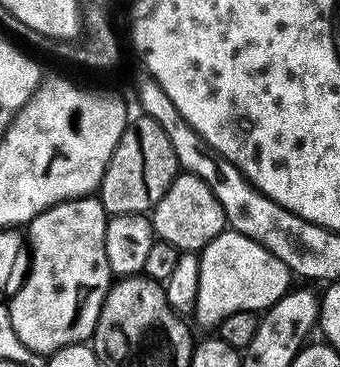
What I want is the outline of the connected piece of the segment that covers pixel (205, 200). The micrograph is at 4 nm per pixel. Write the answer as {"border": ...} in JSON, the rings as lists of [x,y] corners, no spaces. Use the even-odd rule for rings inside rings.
{"border":[[[179,174],[166,187],[166,193],[162,195],[160,202],[152,210],[152,227],[157,239],[171,244],[182,252],[198,252],[205,248],[208,242],[212,242],[212,238],[216,238],[224,231],[227,222],[224,210],[220,206],[220,202],[216,202],[216,194],[212,194],[210,187],[200,178],[189,174]]]}

